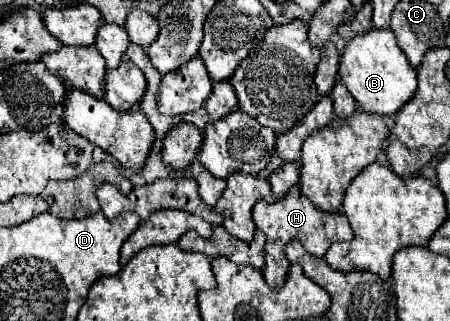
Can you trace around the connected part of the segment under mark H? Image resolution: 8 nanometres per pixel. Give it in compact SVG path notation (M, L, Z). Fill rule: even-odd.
M290 189L282 199L274 201L274 203L266 203L266 201L258 201L252 209L254 215L254 223L256 227L266 235L266 245L264 245L264 259L266 265L262 269L264 279L270 287L282 287L286 273L288 273L288 259L284 253L284 245L292 239L298 239L306 251L310 251L316 257L324 257L328 251L328 245L336 243L336 241L352 241L354 233L350 229L350 223L346 219L346 215L342 211L336 213L326 213L320 207L316 207L308 197L304 197L302 193L294 193L294 189Z

